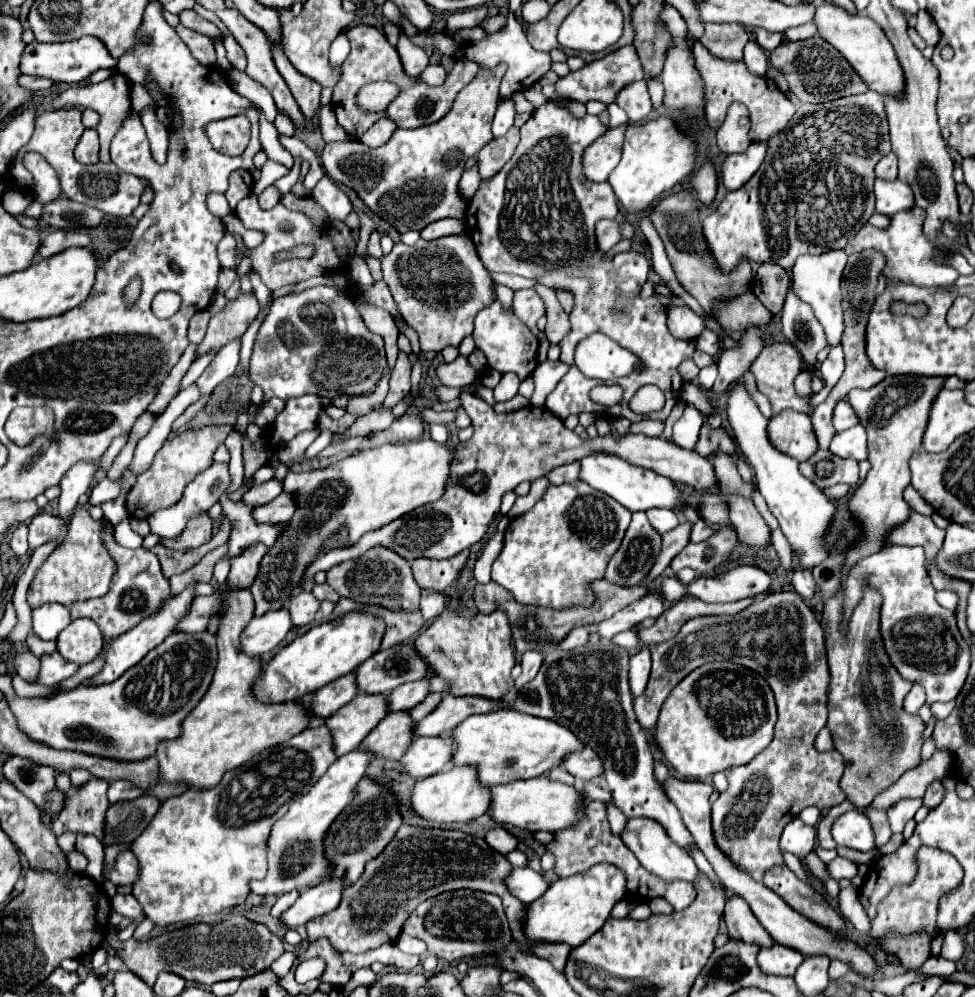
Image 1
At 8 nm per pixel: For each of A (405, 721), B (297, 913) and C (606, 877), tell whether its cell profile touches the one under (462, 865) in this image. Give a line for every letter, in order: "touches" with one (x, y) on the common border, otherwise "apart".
A: apart
B: touches (332, 910)
C: touches (540, 942)

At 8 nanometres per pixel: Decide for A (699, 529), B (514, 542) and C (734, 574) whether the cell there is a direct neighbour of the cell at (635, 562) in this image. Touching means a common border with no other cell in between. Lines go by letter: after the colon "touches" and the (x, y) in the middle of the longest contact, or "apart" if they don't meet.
A: apart
B: touches (618, 548)
C: apart

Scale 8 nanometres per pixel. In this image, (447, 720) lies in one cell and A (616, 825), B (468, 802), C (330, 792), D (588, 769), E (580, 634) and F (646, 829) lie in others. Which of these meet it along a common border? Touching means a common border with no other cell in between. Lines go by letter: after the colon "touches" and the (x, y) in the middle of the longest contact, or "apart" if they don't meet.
A: touches (619, 810)
B: apart
C: apart
D: touches (597, 755)
E: touches (571, 649)
F: touches (662, 827)

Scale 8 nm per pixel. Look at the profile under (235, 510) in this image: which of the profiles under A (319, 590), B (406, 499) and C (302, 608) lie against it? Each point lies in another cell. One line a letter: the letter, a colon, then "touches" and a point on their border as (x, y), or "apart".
A: apart
B: touches (279, 537)
C: apart

